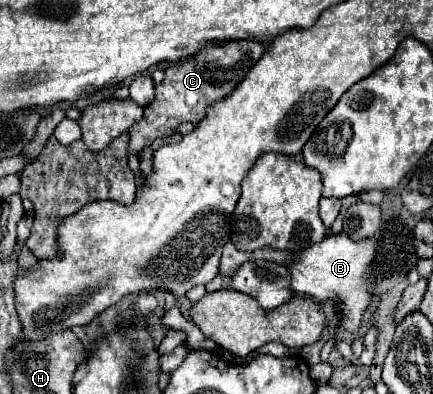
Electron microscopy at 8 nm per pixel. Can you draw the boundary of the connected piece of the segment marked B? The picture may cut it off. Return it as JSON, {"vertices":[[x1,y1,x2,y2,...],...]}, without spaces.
{"vertices":[[337,234,337,236,327,236,323,242,295,252,297,262,289,266,293,274,291,288,297,290,299,294,309,294,315,300,335,300,341,306,343,318,341,318,341,328,347,332,357,332,359,322,363,312,371,306,373,302,373,288,371,288,371,268,369,264,373,262,375,256,375,246,373,240,363,240,363,242,353,242,347,234]]}

